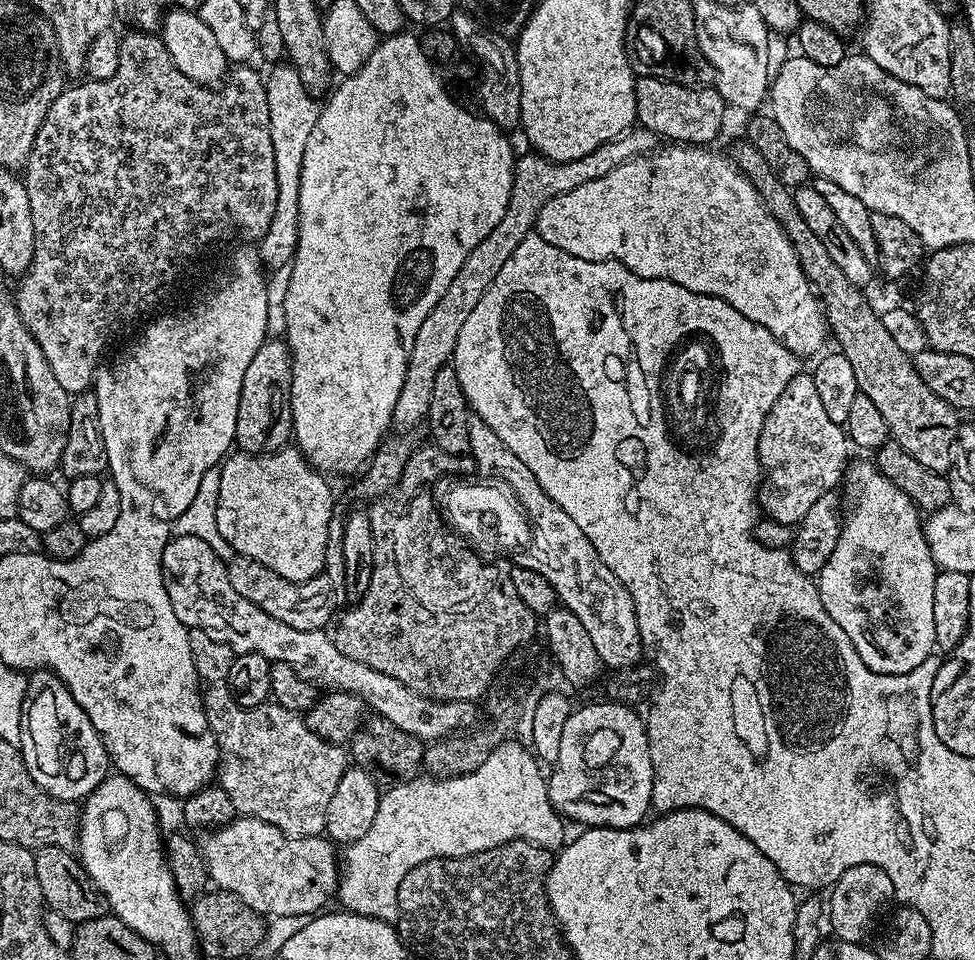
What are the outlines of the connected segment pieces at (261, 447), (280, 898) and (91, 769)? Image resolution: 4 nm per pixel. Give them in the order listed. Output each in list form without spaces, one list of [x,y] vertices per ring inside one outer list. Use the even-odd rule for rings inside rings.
[[[265,339],[258,354],[250,362],[242,378],[242,394],[238,398],[236,444],[239,451],[259,454],[276,452],[293,439],[292,434],[292,355],[283,339]]]
[[[240,816],[237,819],[230,821],[226,826],[209,831],[205,840],[202,840],[202,851],[204,853],[204,861],[208,867],[209,881],[217,889],[234,894],[237,900],[241,900],[246,906],[250,906],[250,910],[260,913],[265,918],[274,916],[285,916],[286,914],[302,914],[303,916],[311,917],[313,914],[319,913],[325,907],[324,903],[328,899],[335,897],[338,892],[338,852],[334,847],[333,841],[319,836],[288,836],[282,830],[278,830],[278,826],[270,826],[266,822],[262,822],[253,816]]]
[[[33,671],[27,681],[28,695],[18,745],[26,770],[46,794],[59,800],[83,801],[110,772],[102,738],[86,718],[86,710],[74,702],[74,694],[52,671]]]

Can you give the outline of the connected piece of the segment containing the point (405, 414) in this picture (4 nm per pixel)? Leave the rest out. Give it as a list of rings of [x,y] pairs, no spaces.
[[[633,126],[627,132],[622,133],[616,140],[610,140],[598,146],[590,154],[578,158],[574,162],[559,164],[553,160],[547,160],[545,156],[531,154],[532,156],[521,155],[516,161],[514,182],[510,202],[506,206],[506,214],[502,214],[502,222],[470,250],[466,262],[462,262],[462,270],[454,274],[454,282],[446,286],[446,294],[438,298],[434,310],[426,314],[426,322],[418,329],[418,338],[414,338],[414,350],[410,350],[410,362],[406,366],[406,378],[402,382],[402,390],[398,394],[398,400],[394,402],[392,414],[393,425],[400,430],[412,430],[416,423],[423,421],[428,414],[430,406],[430,393],[434,390],[434,377],[438,370],[442,370],[452,359],[452,351],[458,342],[458,334],[466,318],[470,318],[470,310],[478,306],[478,298],[494,282],[498,270],[506,266],[506,258],[518,250],[518,242],[523,236],[529,235],[536,227],[536,216],[540,207],[550,198],[562,194],[566,190],[574,190],[574,186],[582,186],[582,182],[590,182],[594,178],[602,178],[602,174],[610,174],[618,166],[625,164],[628,160],[634,160],[638,156],[648,156],[656,151],[658,137],[649,130]]]

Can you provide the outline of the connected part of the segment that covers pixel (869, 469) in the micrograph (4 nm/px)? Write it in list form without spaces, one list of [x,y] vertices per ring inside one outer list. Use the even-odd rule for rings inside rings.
[[[853,459],[842,480],[845,485],[848,483],[848,496],[852,499],[853,508],[840,525],[834,554],[830,554],[826,566],[822,566],[820,571],[820,601],[826,614],[846,630],[846,638],[850,638],[854,650],[858,650],[858,658],[862,658],[866,667],[878,674],[906,674],[922,666],[936,648],[934,582],[938,569],[924,537],[922,516],[911,498],[902,494],[890,478],[883,476],[871,459]]]

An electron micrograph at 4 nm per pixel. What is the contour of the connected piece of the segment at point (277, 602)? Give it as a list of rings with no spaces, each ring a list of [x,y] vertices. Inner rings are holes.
[[[239,554],[233,555],[232,559],[227,561],[227,566],[230,586],[234,586],[234,590],[238,590],[238,594],[242,594],[242,598],[246,598],[246,602],[254,602],[254,606],[258,606],[258,610],[266,610],[266,614],[278,618],[278,622],[286,622],[286,626],[294,626],[294,630],[324,630],[329,627],[327,624],[328,619],[332,616],[333,581],[327,575],[315,576],[313,580],[282,578],[278,574],[274,574],[274,570],[262,566],[262,562],[254,562],[249,556]]]

